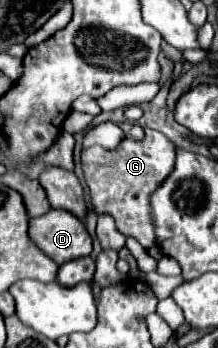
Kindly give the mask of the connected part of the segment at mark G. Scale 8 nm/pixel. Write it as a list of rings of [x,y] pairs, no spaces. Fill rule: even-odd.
[[[151,128],[145,130],[145,138],[141,142],[135,142],[129,136],[125,136],[121,146],[113,152],[103,150],[101,146],[93,146],[83,150],[81,154],[81,164],[93,198],[93,208],[99,214],[111,214],[115,218],[117,230],[125,236],[135,236],[145,250],[149,250],[155,244],[149,196],[153,196],[153,190],[157,190],[157,186],[165,182],[165,176],[173,172],[173,162],[173,142],[165,134]]]

